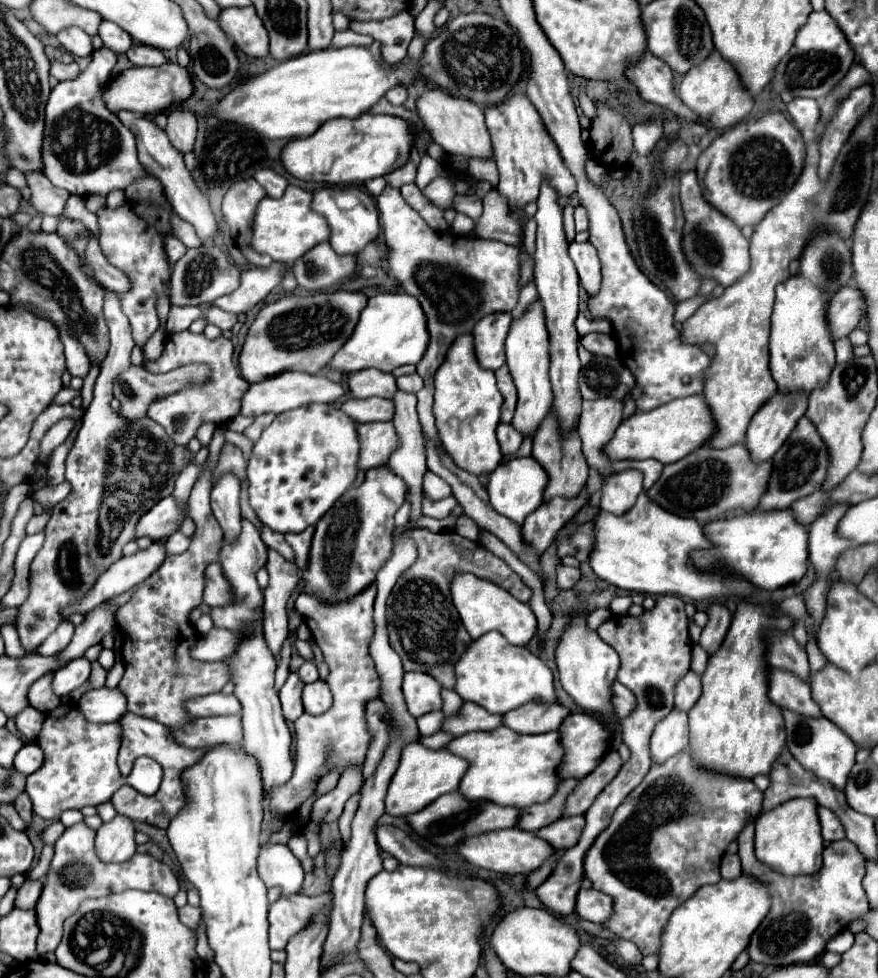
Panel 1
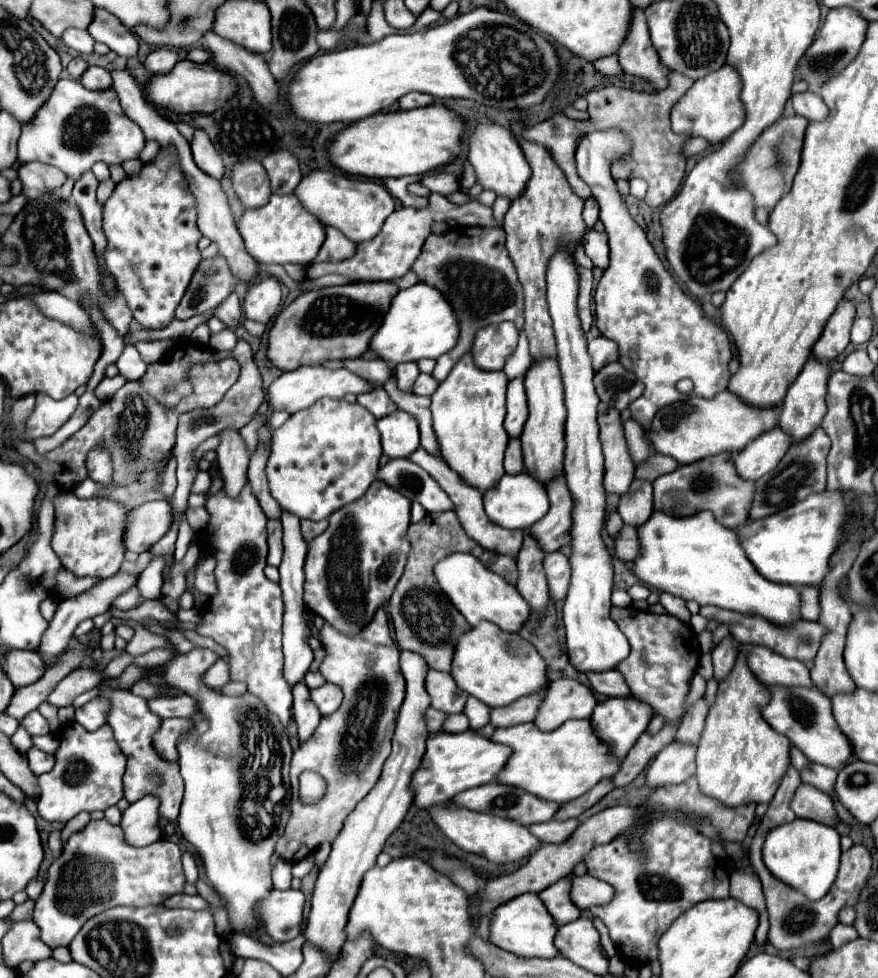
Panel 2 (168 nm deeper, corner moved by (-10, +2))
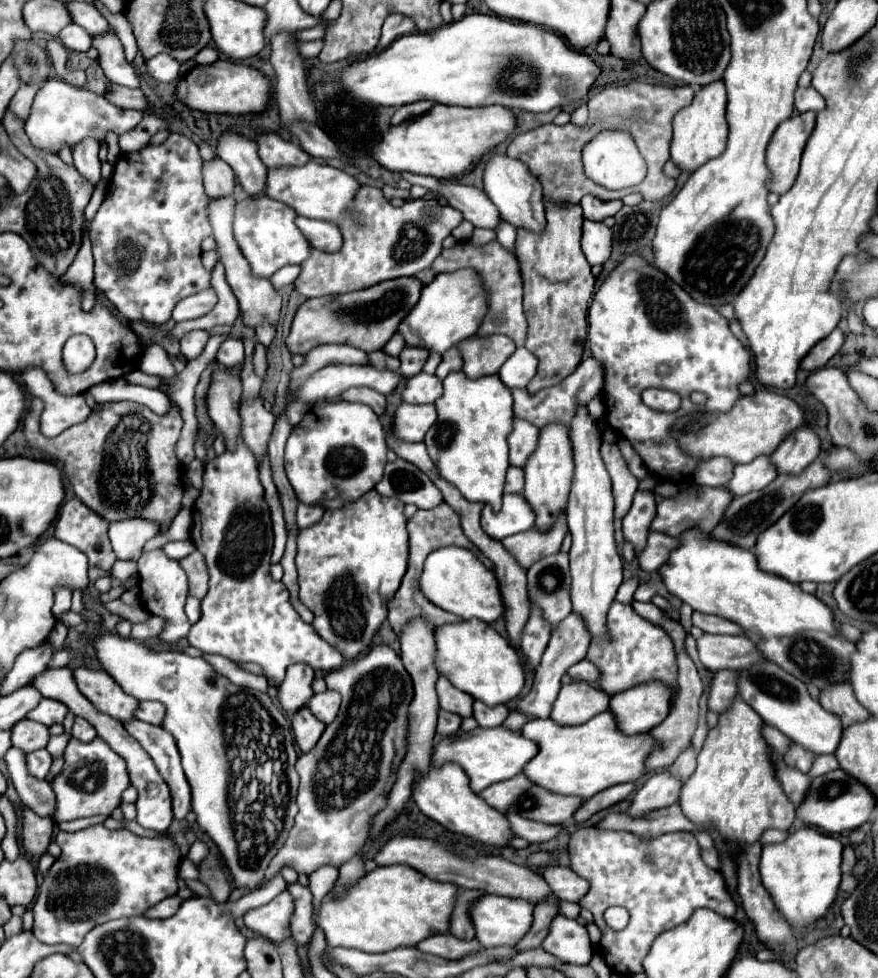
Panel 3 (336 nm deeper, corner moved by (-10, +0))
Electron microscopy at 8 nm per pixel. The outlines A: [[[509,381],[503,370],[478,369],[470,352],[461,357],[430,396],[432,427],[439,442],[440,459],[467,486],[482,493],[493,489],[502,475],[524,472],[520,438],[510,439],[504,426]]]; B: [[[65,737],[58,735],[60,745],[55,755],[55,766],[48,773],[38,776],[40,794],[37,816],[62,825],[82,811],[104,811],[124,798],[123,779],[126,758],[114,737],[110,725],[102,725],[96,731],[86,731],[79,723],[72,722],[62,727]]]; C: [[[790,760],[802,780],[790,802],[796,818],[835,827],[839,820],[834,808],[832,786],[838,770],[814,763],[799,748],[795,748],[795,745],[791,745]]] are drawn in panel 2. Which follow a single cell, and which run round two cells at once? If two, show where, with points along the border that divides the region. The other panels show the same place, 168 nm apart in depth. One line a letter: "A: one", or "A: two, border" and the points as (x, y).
A: two, border (510, 439), (503, 453), (503, 470), (506, 473)
B: one
C: two, border (802, 782), (812, 784), (832, 797)

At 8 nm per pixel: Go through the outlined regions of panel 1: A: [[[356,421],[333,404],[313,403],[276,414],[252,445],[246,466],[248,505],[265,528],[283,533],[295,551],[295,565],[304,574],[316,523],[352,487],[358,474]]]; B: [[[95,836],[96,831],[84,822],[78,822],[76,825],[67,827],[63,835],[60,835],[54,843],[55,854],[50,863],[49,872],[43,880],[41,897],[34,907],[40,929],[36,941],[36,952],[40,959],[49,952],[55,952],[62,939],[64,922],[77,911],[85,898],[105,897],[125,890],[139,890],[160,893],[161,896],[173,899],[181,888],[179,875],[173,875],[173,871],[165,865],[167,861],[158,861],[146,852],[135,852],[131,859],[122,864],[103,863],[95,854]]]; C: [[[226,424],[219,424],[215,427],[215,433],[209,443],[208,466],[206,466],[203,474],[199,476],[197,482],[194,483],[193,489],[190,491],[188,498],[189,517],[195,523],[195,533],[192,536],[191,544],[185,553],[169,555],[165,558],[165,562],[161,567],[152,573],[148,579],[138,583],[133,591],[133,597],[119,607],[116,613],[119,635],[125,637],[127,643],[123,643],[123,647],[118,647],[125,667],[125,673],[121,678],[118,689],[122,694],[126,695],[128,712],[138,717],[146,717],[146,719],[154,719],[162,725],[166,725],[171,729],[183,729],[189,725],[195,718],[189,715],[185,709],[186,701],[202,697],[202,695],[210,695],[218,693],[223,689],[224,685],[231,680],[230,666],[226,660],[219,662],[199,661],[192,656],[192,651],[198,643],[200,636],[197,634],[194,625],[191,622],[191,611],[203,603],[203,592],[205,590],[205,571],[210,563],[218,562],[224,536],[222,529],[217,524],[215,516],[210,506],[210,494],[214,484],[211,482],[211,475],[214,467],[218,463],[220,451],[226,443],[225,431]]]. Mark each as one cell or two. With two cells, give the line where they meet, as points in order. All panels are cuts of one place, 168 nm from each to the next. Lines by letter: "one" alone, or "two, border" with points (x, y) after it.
A: two, border (315, 526), (310, 525), (299, 532), (287, 532), (284, 534)
B: one
C: one

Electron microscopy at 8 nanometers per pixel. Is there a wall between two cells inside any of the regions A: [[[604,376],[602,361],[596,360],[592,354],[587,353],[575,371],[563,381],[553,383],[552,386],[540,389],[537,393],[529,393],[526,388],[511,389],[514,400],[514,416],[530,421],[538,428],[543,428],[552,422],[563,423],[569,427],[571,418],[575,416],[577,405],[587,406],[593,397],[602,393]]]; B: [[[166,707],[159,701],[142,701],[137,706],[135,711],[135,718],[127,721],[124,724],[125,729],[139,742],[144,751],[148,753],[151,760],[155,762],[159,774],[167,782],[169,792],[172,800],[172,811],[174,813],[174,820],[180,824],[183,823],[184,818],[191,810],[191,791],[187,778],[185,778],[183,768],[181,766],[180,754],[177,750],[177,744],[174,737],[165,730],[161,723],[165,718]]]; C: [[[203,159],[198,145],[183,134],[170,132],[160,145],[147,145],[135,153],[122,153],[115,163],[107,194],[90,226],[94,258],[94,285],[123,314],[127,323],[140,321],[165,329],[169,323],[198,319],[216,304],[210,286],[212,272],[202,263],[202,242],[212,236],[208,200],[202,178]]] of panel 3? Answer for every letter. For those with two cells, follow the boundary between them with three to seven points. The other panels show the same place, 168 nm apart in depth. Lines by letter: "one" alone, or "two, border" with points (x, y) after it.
A: one
B: two, border (134, 718), (147, 722), (160, 726)
C: two, border (209, 286), (180, 300), (172, 309), (171, 322)

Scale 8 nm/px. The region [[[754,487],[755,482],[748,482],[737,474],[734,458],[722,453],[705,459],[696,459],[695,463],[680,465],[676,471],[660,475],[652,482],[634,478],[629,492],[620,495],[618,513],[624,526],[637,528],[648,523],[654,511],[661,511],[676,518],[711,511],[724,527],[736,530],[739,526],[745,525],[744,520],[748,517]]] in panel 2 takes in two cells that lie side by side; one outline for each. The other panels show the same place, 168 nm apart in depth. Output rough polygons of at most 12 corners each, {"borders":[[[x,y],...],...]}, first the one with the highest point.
{"borders":[[[726,453],[652,484],[654,511],[745,525],[755,482]],[[634,478],[620,495],[624,526],[648,523],[654,513],[653,484]]]}

